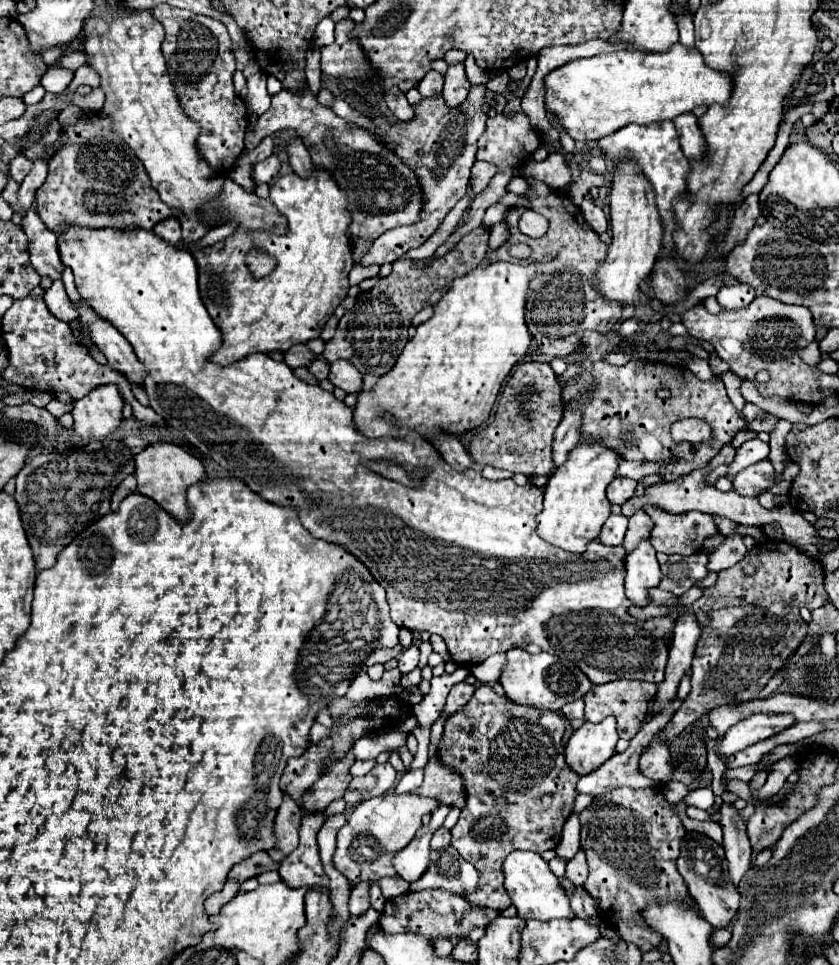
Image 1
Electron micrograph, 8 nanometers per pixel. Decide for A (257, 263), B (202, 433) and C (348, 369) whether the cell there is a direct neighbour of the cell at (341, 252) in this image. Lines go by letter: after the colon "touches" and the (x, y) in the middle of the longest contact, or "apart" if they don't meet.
A: touches (266, 253)
B: touches (215, 323)
C: apart

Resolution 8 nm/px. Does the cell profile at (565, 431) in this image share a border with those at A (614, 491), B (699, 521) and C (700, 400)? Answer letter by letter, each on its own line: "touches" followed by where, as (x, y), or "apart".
A: apart
B: apart
C: touches (580, 423)

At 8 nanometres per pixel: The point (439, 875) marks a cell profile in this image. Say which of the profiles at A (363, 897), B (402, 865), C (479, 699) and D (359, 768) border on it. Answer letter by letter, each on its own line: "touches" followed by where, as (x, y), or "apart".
A: apart
B: touches (425, 869)
C: touches (471, 864)
D: apart

